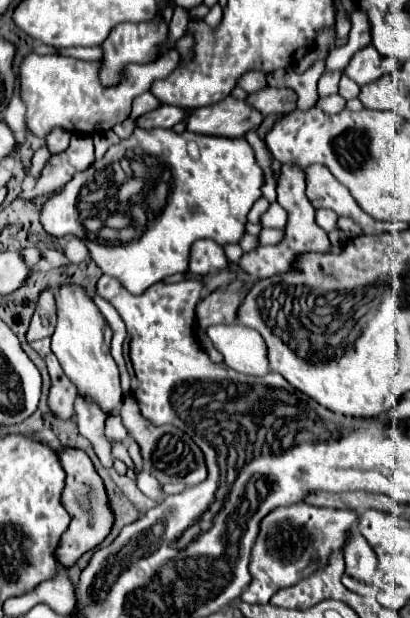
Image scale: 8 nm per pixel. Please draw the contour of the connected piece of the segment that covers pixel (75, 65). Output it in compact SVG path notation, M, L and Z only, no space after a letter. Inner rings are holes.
M177 51L167 59L149 65L129 65L129 77L121 85L105 89L97 81L99 61L81 61L59 55L35 55L29 53L19 67L19 95L27 105L27 129L35 137L45 137L53 127L63 127L69 133L95 133L107 131L117 123L123 123L131 113L133 97L151 89L151 83L171 75L177 65Z

